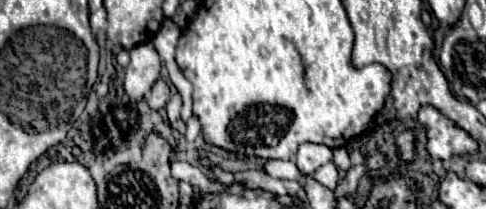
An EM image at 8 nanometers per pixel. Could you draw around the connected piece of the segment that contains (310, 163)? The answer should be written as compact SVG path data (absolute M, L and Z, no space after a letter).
M302 143L296 155L296 165L306 175L312 175L318 167L326 165L328 161L332 161L332 149L316 143Z

